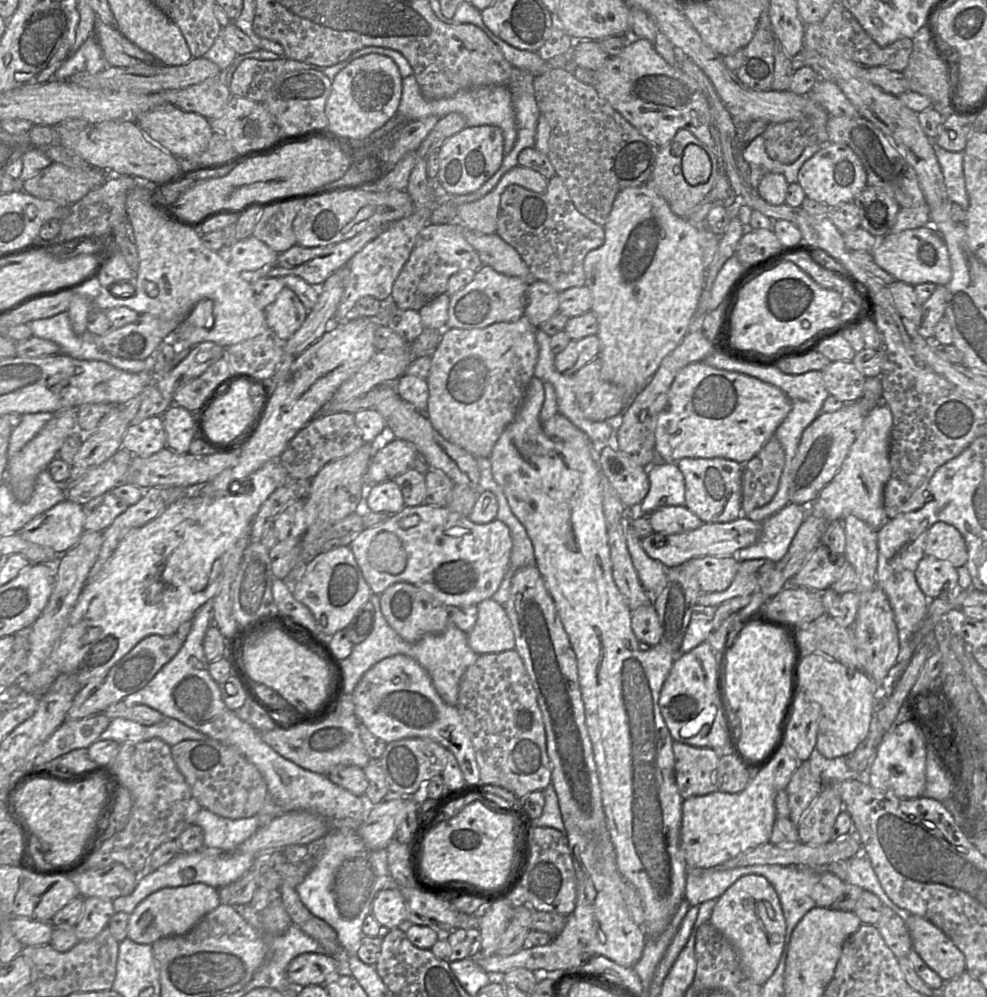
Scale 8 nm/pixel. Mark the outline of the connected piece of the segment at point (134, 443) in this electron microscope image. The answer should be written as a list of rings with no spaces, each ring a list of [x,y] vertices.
[[[151,416],[129,425],[122,440],[122,448],[138,457],[149,457],[165,447],[166,432],[161,416]]]

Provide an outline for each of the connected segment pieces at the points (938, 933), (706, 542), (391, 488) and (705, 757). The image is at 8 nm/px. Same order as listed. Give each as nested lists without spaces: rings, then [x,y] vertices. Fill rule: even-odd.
[[[911,914],[905,921],[914,949],[944,981],[966,971],[965,956],[953,941],[929,920]]]
[[[744,514],[726,523],[703,523],[698,528],[679,534],[651,533],[641,538],[641,546],[652,559],[666,568],[673,568],[697,557],[732,556],[737,550],[755,543],[761,532],[761,523],[749,520]]]
[[[394,480],[367,485],[366,499],[363,501],[364,509],[395,514],[404,506],[403,494]]]
[[[673,741],[675,780],[683,799],[717,791],[718,753]]]

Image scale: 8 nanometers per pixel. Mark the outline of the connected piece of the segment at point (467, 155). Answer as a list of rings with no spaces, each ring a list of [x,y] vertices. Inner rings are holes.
[[[492,125],[465,127],[448,138],[438,153],[436,185],[452,196],[469,194],[479,189],[500,168],[504,158],[503,134],[498,127]]]

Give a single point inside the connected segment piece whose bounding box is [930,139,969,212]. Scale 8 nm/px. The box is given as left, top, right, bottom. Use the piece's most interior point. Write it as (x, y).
(951, 163)

